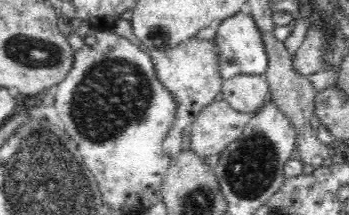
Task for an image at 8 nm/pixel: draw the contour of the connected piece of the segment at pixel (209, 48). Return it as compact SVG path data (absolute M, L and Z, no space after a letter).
M118 19L113 30L121 37L131 40L133 44L137 44L143 51L151 54L159 78L177 96L179 117L177 117L177 123L175 123L176 127L170 131L162 146L166 155L171 159L175 159L180 155L181 151L183 152L182 138L184 130L189 128L195 121L196 115L199 115L199 112L208 103L215 101L217 95L221 93L224 81L223 74L221 74L221 62L219 62L221 48L217 46L215 39L207 41L207 39L199 39L199 37L195 36L193 39L180 43L177 47L166 50L149 50L142 47L140 41L132 34L132 25L129 19Z

